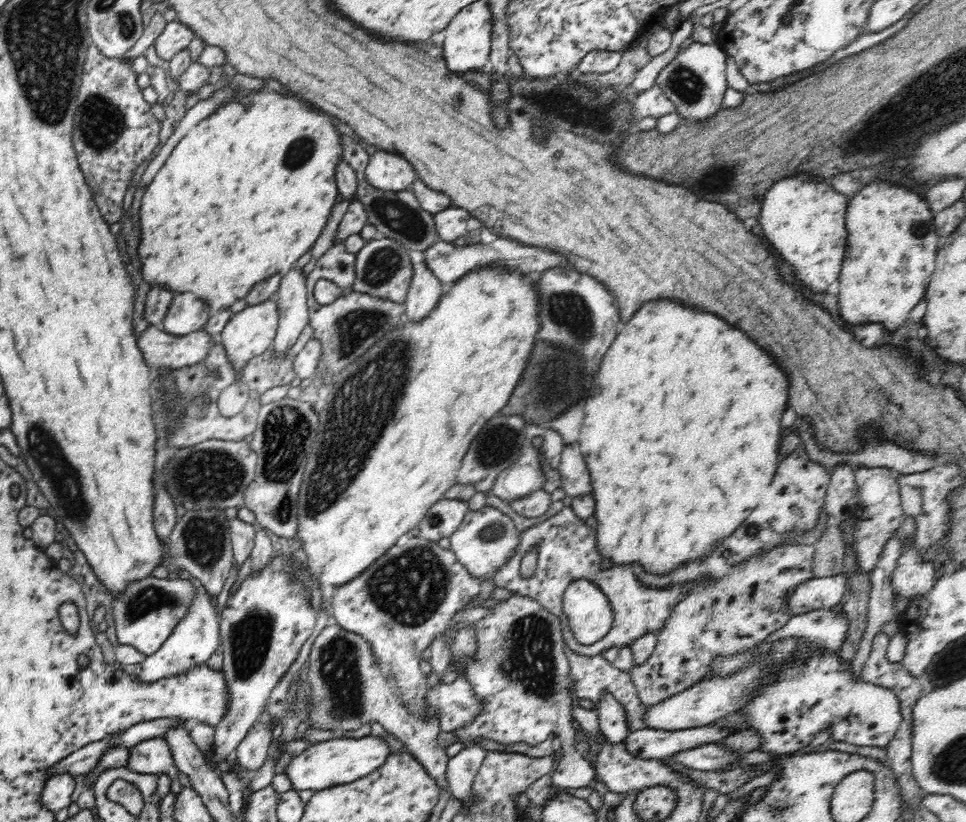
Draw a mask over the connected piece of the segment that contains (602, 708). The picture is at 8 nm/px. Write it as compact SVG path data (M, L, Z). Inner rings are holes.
M602 689L597 700L597 709L600 731L606 737L606 743L618 745L630 734L621 704L615 701L614 695L610 691Z

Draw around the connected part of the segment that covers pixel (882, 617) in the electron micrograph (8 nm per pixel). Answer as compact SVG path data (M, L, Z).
M895 533L884 546L882 554L878 559L878 564L870 576L871 587L867 600L867 627L864 628L862 638L857 644L854 658L850 662L854 675L859 677L860 668L871 649L871 642L879 635L878 627L887 620L900 620L902 612L892 611L892 586L893 572L897 566L900 556L901 544L899 543L898 533Z

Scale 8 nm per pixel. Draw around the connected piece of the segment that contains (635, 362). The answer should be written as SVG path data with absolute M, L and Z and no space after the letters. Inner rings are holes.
M676 301L650 302L642 307L636 316L620 328L616 340L612 342L610 350L604 354L600 370L594 382L594 394L584 406L584 422L580 430L580 452L588 472L590 472L591 495L594 502L595 551L601 560L610 562L611 566L635 564L646 574L654 576L668 576L688 566L696 560L708 558L714 554L716 546L720 546L732 532L744 522L744 519L760 502L767 486L775 477L779 460L779 444L782 440L781 430L778 428L778 418L784 412L787 398L788 377L774 366L774 362L764 356L752 340L748 340L742 332L732 330L727 322L718 320L716 316L692 312L682 308Z

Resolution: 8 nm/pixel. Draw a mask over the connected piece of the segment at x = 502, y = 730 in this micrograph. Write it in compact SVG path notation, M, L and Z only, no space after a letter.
M508 593L505 599L490 606L471 629L475 651L471 657L460 657L454 668L479 700L480 712L470 724L452 730L451 734L464 747L480 745L483 739L504 747L516 744L534 747L552 735L558 736L562 757L552 774L552 785L558 790L584 793L584 788L596 778L596 769L575 751L576 731L572 726L575 691L559 617L544 610L533 598Z

